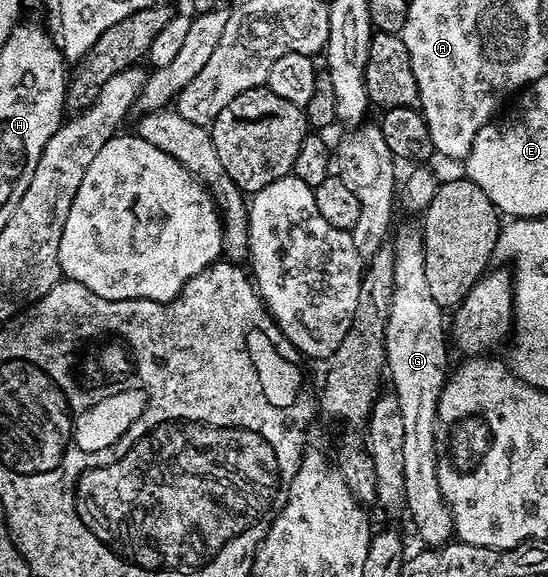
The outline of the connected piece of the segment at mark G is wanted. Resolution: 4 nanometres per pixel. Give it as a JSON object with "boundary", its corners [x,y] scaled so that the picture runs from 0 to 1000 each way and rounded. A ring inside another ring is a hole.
{"boundary":[[[765,404],[737,406],[715,433],[719,444],[719,499],[712,513],[708,560],[704,562],[706,646],[715,648],[714,674],[734,700],[737,766],[734,775],[741,853],[741,891],[759,910],[759,925],[781,950],[808,946],[827,931],[825,889],[799,846],[799,797],[796,795],[796,723],[807,672],[818,660],[818,607],[814,544],[792,520],[777,487],[774,423]]]}

